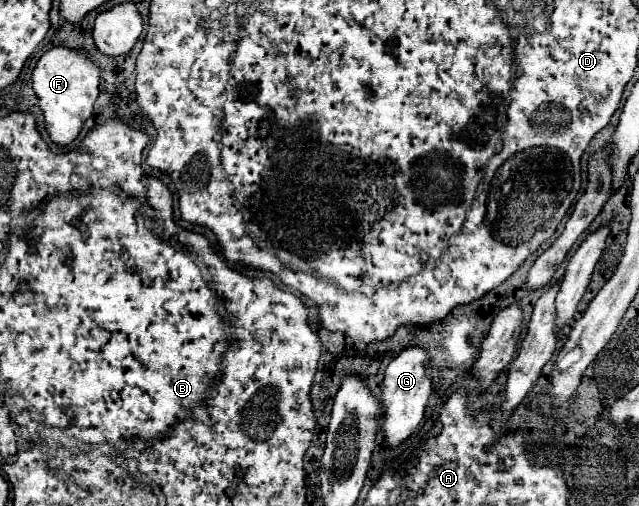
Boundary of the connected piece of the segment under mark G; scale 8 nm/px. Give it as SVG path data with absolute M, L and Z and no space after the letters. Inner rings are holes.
M406 346L388 364L382 388L382 406L384 406L382 430L388 446L398 446L402 440L406 440L424 418L424 410L432 394L432 376L428 376L428 368L430 368L428 352L420 346Z

